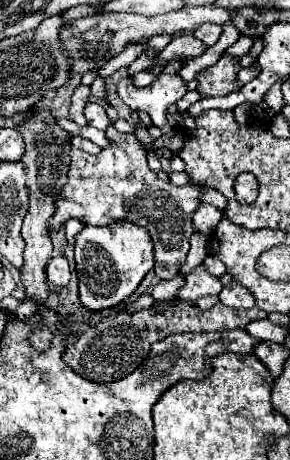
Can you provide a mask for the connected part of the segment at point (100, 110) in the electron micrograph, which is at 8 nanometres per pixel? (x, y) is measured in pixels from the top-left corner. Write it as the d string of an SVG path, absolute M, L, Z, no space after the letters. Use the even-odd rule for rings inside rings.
M88 102L86 108L84 108L84 116L88 120L88 126L94 126L98 130L106 130L110 126L110 120L106 116L106 110L104 106L96 104L96 102Z

